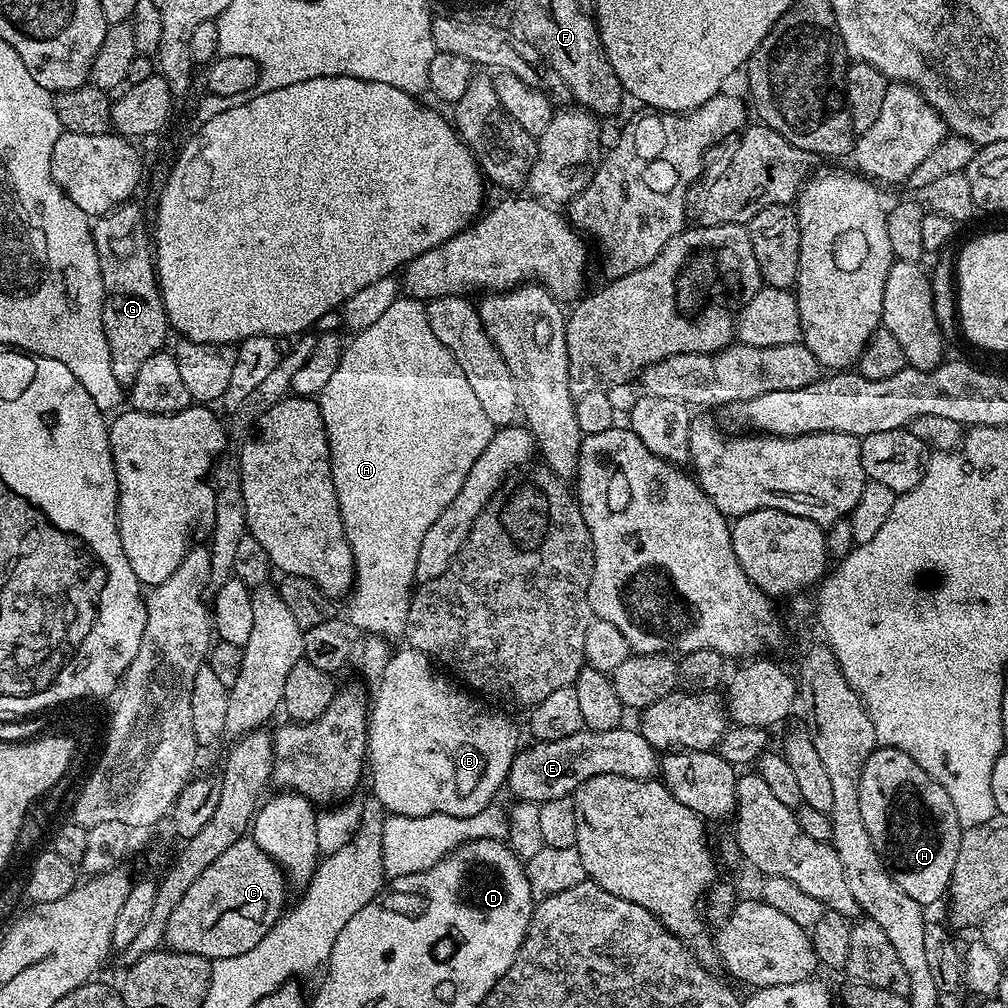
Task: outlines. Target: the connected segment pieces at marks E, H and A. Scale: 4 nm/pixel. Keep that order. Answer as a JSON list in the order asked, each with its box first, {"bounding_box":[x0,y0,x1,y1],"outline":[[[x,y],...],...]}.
[{"bounding_box":[507,726,658,805],"outline":[[[621,726],[614,730],[602,730],[601,732],[581,730],[570,734],[570,738],[541,740],[532,742],[529,748],[521,747],[508,771],[507,791],[512,791],[517,801],[528,801],[541,805],[554,798],[572,796],[576,789],[582,786],[582,782],[595,776],[621,776],[635,780],[653,779],[658,772],[658,749],[650,746],[650,742],[646,742],[646,738],[642,738],[642,734],[635,727],[628,727]]]},{"bounding_box":[858,746,962,906],"outline":[[[878,746],[862,766],[858,802],[862,802],[862,822],[866,822],[870,842],[874,842],[874,850],[878,850],[894,882],[922,906],[936,904],[943,896],[945,899],[954,862],[958,862],[962,831],[950,794],[910,754]]]},{"bounding_box":[318,298,494,638],"outline":[[[397,298],[387,308],[386,314],[382,314],[382,318],[378,318],[378,322],[366,326],[366,330],[355,333],[351,339],[352,345],[349,343],[343,354],[340,355],[338,370],[334,370],[330,382],[326,382],[326,386],[318,397],[322,422],[326,426],[330,446],[330,466],[334,478],[334,490],[338,494],[338,506],[356,567],[356,579],[346,600],[348,603],[346,619],[353,629],[359,630],[361,633],[372,633],[385,638],[393,638],[392,636],[400,638],[404,635],[408,617],[408,601],[411,600],[414,591],[418,546],[422,546],[422,538],[426,535],[426,530],[430,530],[434,518],[438,518],[438,514],[442,514],[442,510],[446,510],[446,506],[450,506],[450,502],[454,502],[454,494],[458,494],[458,490],[462,490],[462,482],[466,482],[466,474],[470,474],[470,466],[474,466],[474,462],[478,462],[478,456],[482,454],[482,450],[486,450],[486,442],[490,442],[494,425],[482,411],[478,397],[474,395],[470,382],[466,382],[466,374],[462,374],[462,366],[458,366],[454,354],[450,354],[450,350],[446,350],[446,346],[442,346],[442,342],[438,342],[438,338],[434,338],[434,330],[430,330],[427,307],[421,301]]]}]

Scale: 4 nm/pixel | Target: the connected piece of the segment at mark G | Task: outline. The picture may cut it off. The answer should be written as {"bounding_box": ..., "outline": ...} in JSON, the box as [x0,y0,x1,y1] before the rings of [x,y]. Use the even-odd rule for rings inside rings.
{"bounding_box":[92,202,170,386],"outline":[[[129,202],[99,217],[93,223],[92,237],[102,270],[102,326],[106,330],[106,342],[110,342],[110,366],[114,369],[116,381],[130,386],[134,378],[138,378],[142,362],[167,345],[164,343],[170,333],[168,315],[160,301],[150,224],[144,221],[144,212],[136,202]]]}

